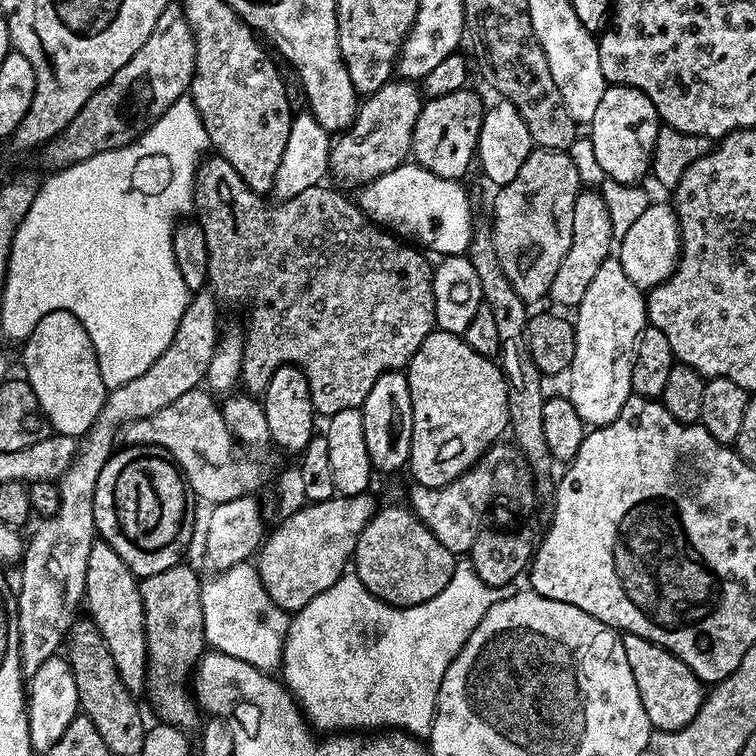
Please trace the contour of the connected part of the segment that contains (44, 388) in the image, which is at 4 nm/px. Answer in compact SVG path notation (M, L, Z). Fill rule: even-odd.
M54 310L34 326L27 340L23 341L23 379L34 390L38 406L46 414L53 433L73 438L83 438L96 425L109 389L104 388L100 373L101 361L92 350L92 343L78 318L66 310Z

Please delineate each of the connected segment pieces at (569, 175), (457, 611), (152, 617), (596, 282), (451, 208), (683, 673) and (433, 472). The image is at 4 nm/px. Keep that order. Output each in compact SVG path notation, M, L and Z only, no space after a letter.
M536 148L522 162L522 170L516 177L499 189L496 201L490 207L492 218L492 237L494 238L494 254L498 254L498 262L510 278L510 286L526 302L544 300L550 290L550 282L554 282L554 274L558 274L558 266L562 266L562 258L570 250L570 238L574 230L574 202L576 195L582 190L580 184L580 168L568 157L567 151L552 152L548 148Z
M468 562L457 563L442 594L434 594L434 598L409 608L395 608L370 594L355 574L342 575L330 590L322 590L318 598L310 598L310 602L289 619L284 653L280 659L280 668L284 672L282 683L295 697L300 711L317 733L399 730L417 738L431 737L438 690L450 662L454 662L474 626L482 622L486 610L505 595L505 589L486 586Z
M181 562L170 570L162 570L162 574L150 574L143 577L140 580L140 593L144 607L146 646L148 647L147 699L152 699L152 708L160 715L157 717L163 723L175 728L191 730L192 727L195 729L201 723L202 715L200 716L199 710L201 711L201 709L198 707L197 701L190 695L189 685L187 688L184 683L187 680L189 683L196 665L200 663L200 657L206 651L206 645L204 643L204 627L202 626L202 602L200 601L202 580L199 580L195 570L187 568L186 564Z
M609 258L598 266L598 274L590 281L582 302L574 310L576 349L567 373L566 395L574 402L574 410L585 425L599 426L614 422L626 406L632 390L632 363L636 344L646 327L646 296L642 289L622 270L619 259Z
M405 162L398 165L392 172L382 174L376 180L363 185L361 192L364 193L358 196L358 203L360 209L368 215L368 219L373 224L379 224L385 230L391 230L397 237L407 238L425 249L433 248L434 251L440 252L441 257L462 256L467 253L472 241L472 214L474 211L474 205L468 201L468 192L463 188L464 186L458 180L438 178L438 174L421 168L415 162Z
M623 633L626 646L626 658L630 662L630 671L634 673L634 682L638 682L638 698L642 698L642 707L646 710L646 718L650 718L653 729L658 732L682 730L698 714L704 704L706 685L699 680L670 650L658 646L654 642L644 640L638 634Z
M433 330L406 365L412 403L412 445L407 467L412 468L413 481L427 488L444 488L463 476L476 461L509 431L508 384L495 359L470 350L463 336Z

